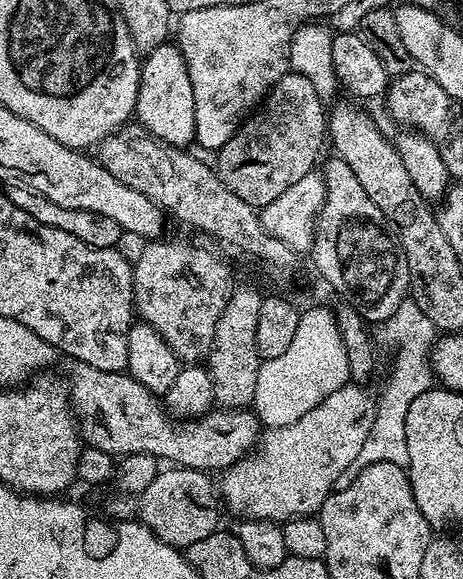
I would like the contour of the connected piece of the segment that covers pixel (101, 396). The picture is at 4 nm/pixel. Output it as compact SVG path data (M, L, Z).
M73 362L72 366L72 379L70 378L70 402L72 410L78 420L78 426L82 432L82 439L89 447L97 447L100 450L104 450L106 453L113 457L123 457L125 455L133 455L134 453L146 453L147 455L155 455L157 460L165 461L169 464L178 467L189 467L195 471L202 471L205 473L220 473L225 469L233 467L238 460L243 459L249 451L255 448L261 434L262 424L256 417L255 410L252 409L213 409L206 415L198 415L190 419L183 421L177 421L166 410L165 404L161 402L157 396L153 395L150 389L146 389L146 385L142 385L132 375L129 375L122 371L103 371L102 369L94 369L90 365L85 363Z

